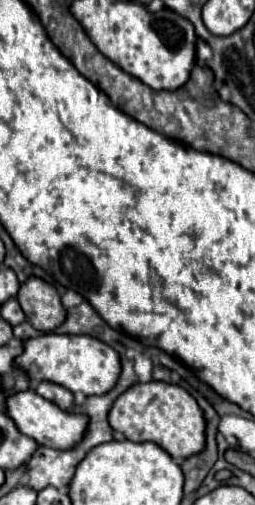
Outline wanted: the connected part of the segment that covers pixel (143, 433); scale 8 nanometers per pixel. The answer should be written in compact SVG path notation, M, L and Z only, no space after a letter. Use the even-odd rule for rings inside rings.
M164 381L134 383L126 389L112 405L108 413L108 423L114 431L122 433L126 439L142 443L152 441L170 453L176 461L182 461L194 451L202 451L204 443L204 417L196 399L182 387Z

